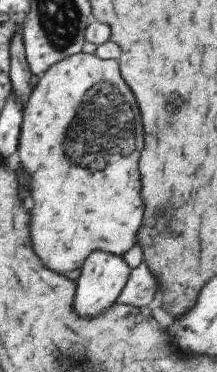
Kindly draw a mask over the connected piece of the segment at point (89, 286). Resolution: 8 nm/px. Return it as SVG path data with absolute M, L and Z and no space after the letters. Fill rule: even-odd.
M95 251L87 256L81 266L81 274L76 283L75 308L81 316L99 316L117 303L117 298L129 280L131 269L122 256L103 251Z

